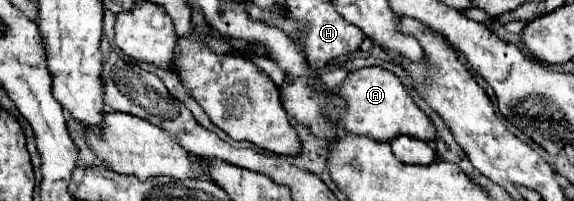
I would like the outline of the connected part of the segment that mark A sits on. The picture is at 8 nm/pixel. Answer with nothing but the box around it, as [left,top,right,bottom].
[333,66,437,142]

